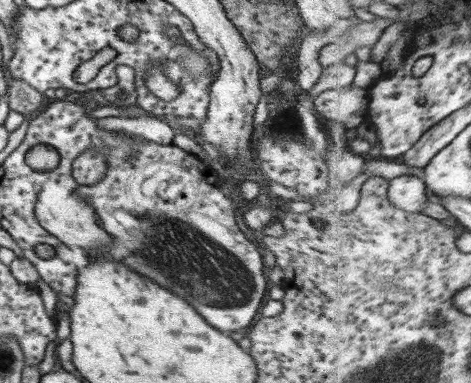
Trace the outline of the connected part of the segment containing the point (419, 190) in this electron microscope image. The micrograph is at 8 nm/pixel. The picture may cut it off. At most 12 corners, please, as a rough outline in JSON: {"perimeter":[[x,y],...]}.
{"perimeter":[[413,175],[390,180],[389,199],[399,209],[423,213],[426,181]]}

